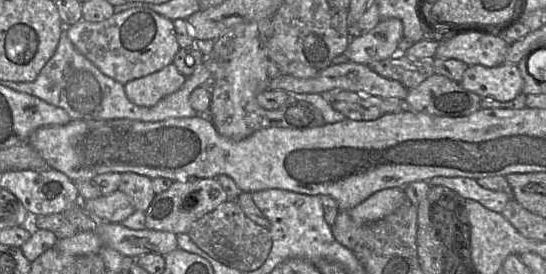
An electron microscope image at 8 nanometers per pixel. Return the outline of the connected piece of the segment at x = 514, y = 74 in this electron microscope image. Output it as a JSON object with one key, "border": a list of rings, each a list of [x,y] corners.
{"border":[[[504,62],[493,67],[470,65],[460,84],[481,98],[506,102],[522,93],[524,82],[517,64]]]}

